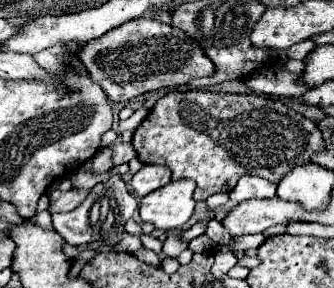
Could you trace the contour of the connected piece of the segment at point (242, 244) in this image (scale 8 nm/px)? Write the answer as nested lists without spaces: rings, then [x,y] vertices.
[[[262,233],[253,235],[244,235],[234,238],[230,243],[230,248],[233,252],[245,251],[250,248],[259,248],[266,240]]]

